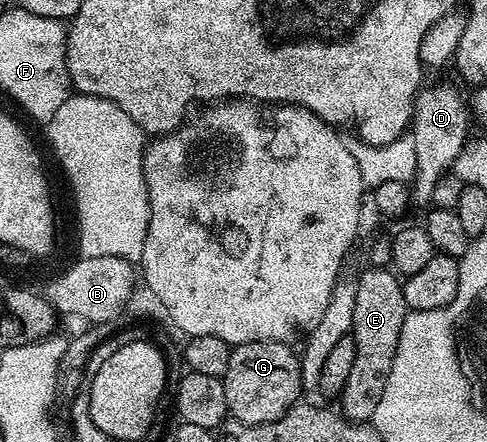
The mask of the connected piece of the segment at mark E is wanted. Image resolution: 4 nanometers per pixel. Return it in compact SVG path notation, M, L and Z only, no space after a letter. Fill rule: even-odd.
M368 266L366 270L359 275L357 301L353 305L351 336L355 338L357 357L353 357L353 369L349 372L349 381L345 381L345 389L337 396L337 403L343 406L343 418L353 423L374 420L377 401L381 401L389 369L393 369L401 327L405 325L405 317L409 314L400 276L387 267Z

